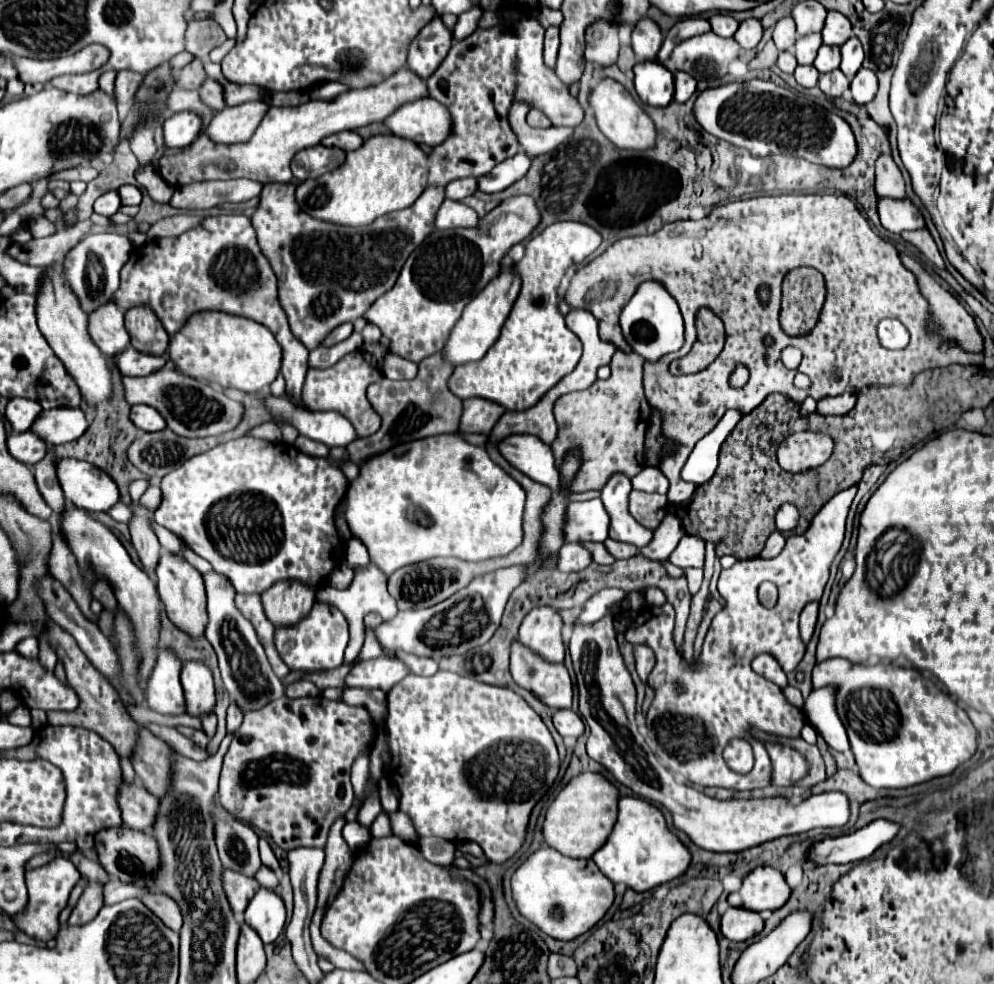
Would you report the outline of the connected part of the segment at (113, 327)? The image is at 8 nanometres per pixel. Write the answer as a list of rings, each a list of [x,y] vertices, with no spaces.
[[[116,303],[102,305],[90,315],[88,333],[110,359],[118,357],[130,345],[130,335],[124,327],[124,311],[118,309]]]

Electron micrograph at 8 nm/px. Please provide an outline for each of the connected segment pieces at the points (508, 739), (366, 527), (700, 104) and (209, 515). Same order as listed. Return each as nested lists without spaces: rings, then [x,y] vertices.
[[[438,671],[432,677],[408,675],[406,681],[394,685],[388,693],[386,733],[390,779],[400,791],[400,811],[412,819],[418,837],[474,841],[492,863],[504,863],[522,847],[530,811],[554,783],[560,769],[548,727],[518,693],[450,671]]]
[[[452,433],[452,435],[434,435],[434,437],[402,443],[402,445],[396,445],[394,449],[390,449],[386,453],[380,453],[378,457],[372,457],[370,461],[366,461],[360,467],[360,477],[356,481],[352,481],[350,487],[348,487],[348,493],[346,493],[346,521],[348,521],[348,527],[350,527],[352,535],[364,541],[364,545],[368,547],[370,559],[378,565],[378,569],[382,569],[386,575],[390,575],[390,573],[394,573],[396,569],[400,569],[404,565],[412,565],[412,563],[418,563],[418,561],[428,561],[428,559],[434,559],[434,557],[458,557],[462,561],[486,561],[486,559],[506,557],[518,545],[522,545],[522,539],[524,539],[524,529],[522,529],[524,503],[526,503],[524,489],[502,467],[494,465],[494,461],[488,457],[484,447],[470,445],[468,441],[464,441],[464,437],[460,433]]]
[[[752,79],[706,89],[698,95],[694,111],[698,123],[708,133],[746,149],[752,157],[782,153],[832,169],[844,169],[856,157],[854,133],[842,117],[826,111],[792,89],[778,87],[772,81]]]
[[[240,437],[240,439],[228,441],[228,443],[216,445],[208,453],[196,455],[196,457],[188,459],[186,465],[182,465],[182,467],[174,469],[172,473],[168,473],[160,481],[162,503],[154,511],[154,521],[158,525],[170,529],[172,533],[176,533],[194,553],[198,553],[200,557],[210,561],[214,571],[222,573],[234,585],[234,589],[238,593],[262,593],[270,585],[274,585],[276,581],[290,579],[290,577],[302,579],[302,581],[312,583],[312,585],[318,585],[324,579],[328,579],[332,569],[342,561],[342,545],[340,545],[340,537],[338,537],[336,527],[334,527],[334,509],[336,509],[338,501],[344,497],[346,487],[348,487],[348,481],[346,481],[344,473],[340,469],[328,465],[328,461],[322,459],[322,457],[310,457],[310,455],[298,451],[294,445],[286,445],[286,443],[270,443],[270,441],[258,439],[258,437]]]

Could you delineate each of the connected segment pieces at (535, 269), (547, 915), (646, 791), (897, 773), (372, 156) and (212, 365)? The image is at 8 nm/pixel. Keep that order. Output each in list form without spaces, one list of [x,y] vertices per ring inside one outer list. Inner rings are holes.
[[[564,221],[546,227],[526,245],[526,255],[512,271],[522,279],[522,289],[514,301],[510,317],[502,327],[498,341],[476,361],[454,369],[448,387],[460,399],[482,397],[502,405],[506,411],[524,411],[534,407],[564,375],[568,375],[580,355],[580,339],[566,327],[558,311],[558,285],[568,267],[580,263],[600,245],[602,237],[584,223]]]
[[[550,847],[532,853],[510,877],[512,901],[522,917],[534,923],[546,935],[570,941],[592,929],[614,901],[614,887],[592,859],[562,857]]]
[[[612,617],[600,619],[594,625],[576,627],[570,639],[570,655],[580,687],[580,713],[590,725],[588,737],[588,755],[604,765],[612,777],[632,789],[636,795],[654,801],[668,809],[676,829],[684,831],[694,845],[706,851],[744,851],[760,843],[784,837],[798,835],[818,827],[842,827],[850,819],[850,801],[840,791],[828,791],[822,795],[812,795],[798,805],[790,805],[788,799],[730,799],[718,801],[712,799],[694,787],[680,785],[674,775],[664,769],[644,737],[638,733],[634,723],[634,699],[636,689],[632,677],[622,661],[616,641],[616,629]],[[626,699],[626,705],[624,701]],[[628,707],[628,709],[626,709]],[[628,711],[628,715],[626,715]]]
[[[832,657],[832,659],[816,663],[814,673],[812,673],[812,683],[814,683],[814,689],[832,685],[832,683],[838,685],[838,715],[840,715],[842,723],[846,725],[846,731],[848,731],[848,737],[850,737],[850,745],[852,745],[852,751],[856,755],[856,765],[860,767],[860,775],[874,789],[906,789],[906,787],[912,787],[912,785],[920,785],[920,783],[932,781],[936,777],[946,777],[946,775],[954,773],[962,763],[966,763],[976,753],[976,729],[974,729],[970,717],[966,715],[966,711],[960,709],[956,705],[956,701],[952,701],[946,693],[942,693],[940,689],[936,689],[936,685],[932,685],[930,681],[926,681],[920,675],[920,671],[916,671],[916,669],[884,667],[884,665],[852,665],[846,659]]]
[[[376,135],[346,155],[346,163],[318,179],[296,185],[296,203],[314,219],[362,227],[378,217],[410,207],[426,189],[426,153],[416,143],[394,135]]]
[[[202,311],[188,319],[188,325],[170,337],[170,359],[176,367],[194,379],[208,379],[222,387],[234,387],[244,393],[258,393],[270,387],[278,377],[282,365],[282,349],[272,333],[246,317],[222,313],[222,311]]]

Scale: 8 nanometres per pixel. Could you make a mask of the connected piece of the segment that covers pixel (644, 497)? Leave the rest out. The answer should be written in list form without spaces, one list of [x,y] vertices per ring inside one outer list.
[[[632,491],[628,501],[630,515],[648,529],[656,529],[656,525],[664,519],[666,505],[666,495],[650,495],[642,491]]]

